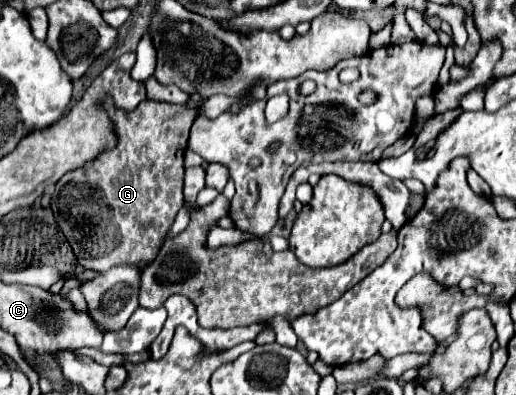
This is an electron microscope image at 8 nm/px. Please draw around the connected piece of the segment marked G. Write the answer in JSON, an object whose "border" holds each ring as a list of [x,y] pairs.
{"border":[[[104,95],[100,99],[100,107],[106,109],[112,125],[114,125],[114,133],[118,137],[118,143],[114,149],[106,151],[106,153],[100,153],[100,157],[96,157],[96,161],[90,161],[88,165],[80,167],[80,169],[74,169],[70,173],[66,173],[58,183],[56,183],[56,189],[52,193],[52,201],[50,201],[50,207],[54,207],[54,211],[58,213],[58,227],[60,231],[64,233],[64,237],[68,239],[68,243],[72,245],[74,249],[74,255],[78,259],[78,265],[84,267],[84,271],[96,271],[96,273],[106,273],[110,267],[114,265],[124,265],[124,263],[150,263],[158,251],[160,251],[160,245],[162,241],[166,239],[166,235],[170,233],[172,229],[172,223],[174,223],[174,217],[178,213],[178,209],[182,207],[182,179],[184,179],[184,149],[186,149],[186,143],[188,143],[188,131],[190,131],[190,125],[196,117],[196,111],[190,107],[184,107],[184,105],[170,105],[170,103],[158,103],[158,101],[142,101],[134,111],[122,111],[122,109],[116,109],[112,105],[112,99],[108,95]]]}

